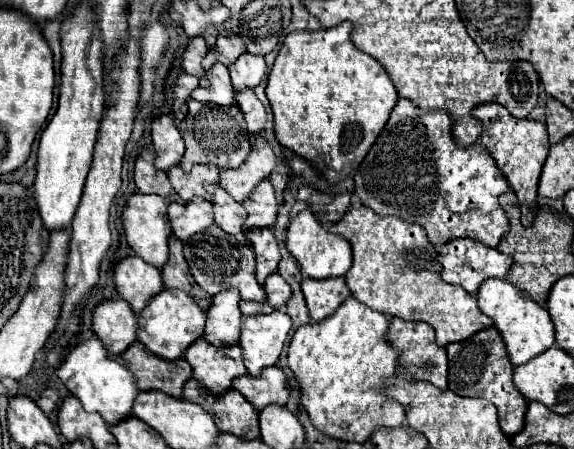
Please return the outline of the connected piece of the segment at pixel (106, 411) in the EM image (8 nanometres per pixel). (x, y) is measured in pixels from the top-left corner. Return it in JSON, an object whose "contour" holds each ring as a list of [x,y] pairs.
{"contour":[[[85,340],[79,346],[71,350],[71,354],[65,358],[61,368],[57,370],[59,380],[67,386],[67,390],[77,396],[87,412],[99,412],[107,424],[119,424],[121,420],[129,418],[133,412],[133,402],[139,394],[139,388],[135,384],[135,376],[127,372],[121,364],[109,358],[107,348],[97,340]]]}

